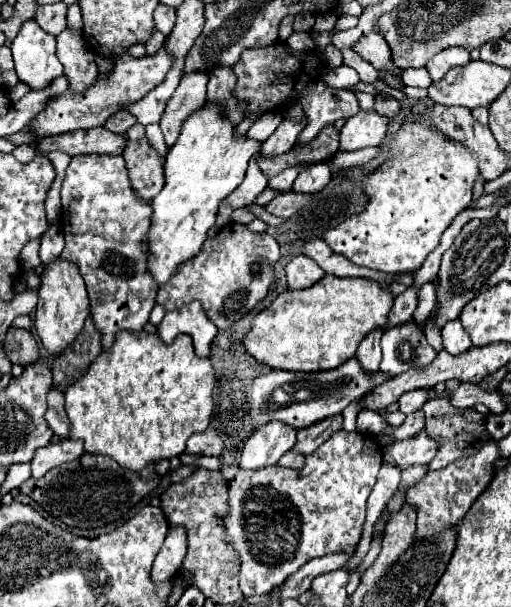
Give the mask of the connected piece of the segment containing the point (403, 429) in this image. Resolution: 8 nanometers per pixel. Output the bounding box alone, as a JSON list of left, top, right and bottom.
[387,410,425,440]

